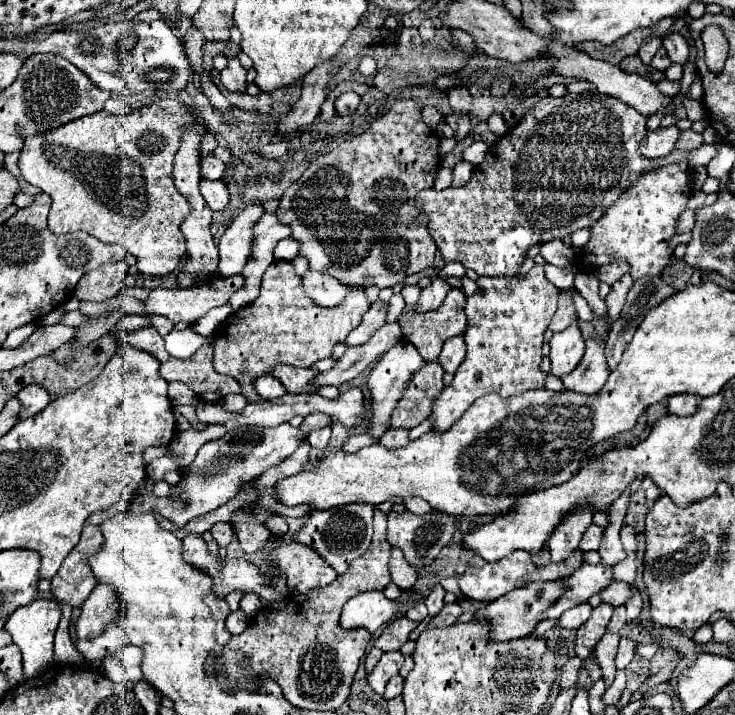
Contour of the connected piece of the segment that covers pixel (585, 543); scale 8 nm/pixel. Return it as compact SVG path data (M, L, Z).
M590 524L588 530L584 532L582 540L580 540L580 550L588 552L588 550L598 550L600 546L600 538L602 538L602 528L596 524Z

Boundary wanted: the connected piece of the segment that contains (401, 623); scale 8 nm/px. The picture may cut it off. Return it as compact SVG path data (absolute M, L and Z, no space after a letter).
M396 618L394 622L390 622L382 636L374 642L376 648L380 648L382 652L390 652L390 650L400 650L400 646L408 640L408 634L418 626L418 622L412 622L408 618Z

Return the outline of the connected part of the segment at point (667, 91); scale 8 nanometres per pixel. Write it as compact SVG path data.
M666 79L661 80L657 84L657 88L665 95L675 97L680 94L681 85L679 81L672 82Z

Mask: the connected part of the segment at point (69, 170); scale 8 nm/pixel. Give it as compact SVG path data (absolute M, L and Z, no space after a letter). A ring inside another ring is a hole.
M170 98L156 100L124 116L114 116L100 110L46 134L28 138L20 152L18 166L26 182L38 186L52 198L48 228L54 234L84 230L100 242L124 246L136 256L136 266L142 274L164 276L174 272L180 258L186 256L186 242L178 226L188 214L188 202L174 186L172 162L180 146L180 128L192 122L196 122L196 116L188 110L188 106Z

